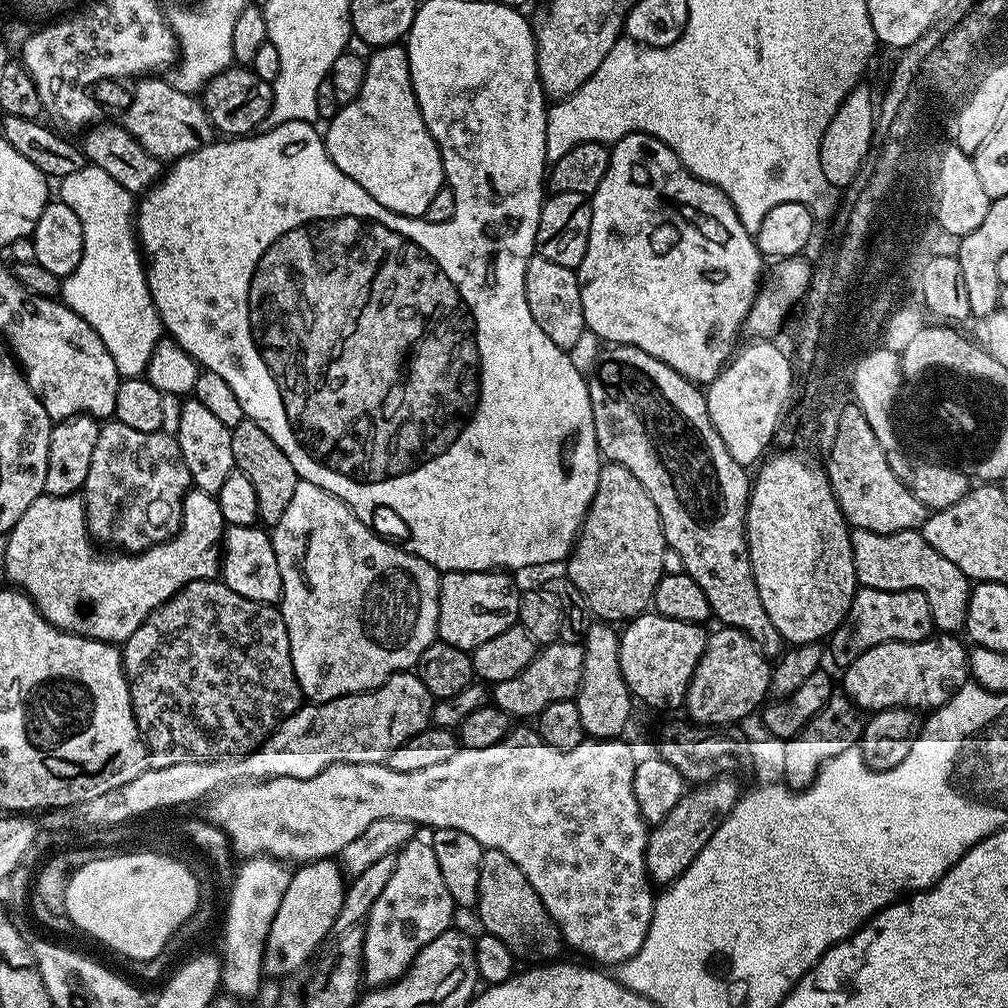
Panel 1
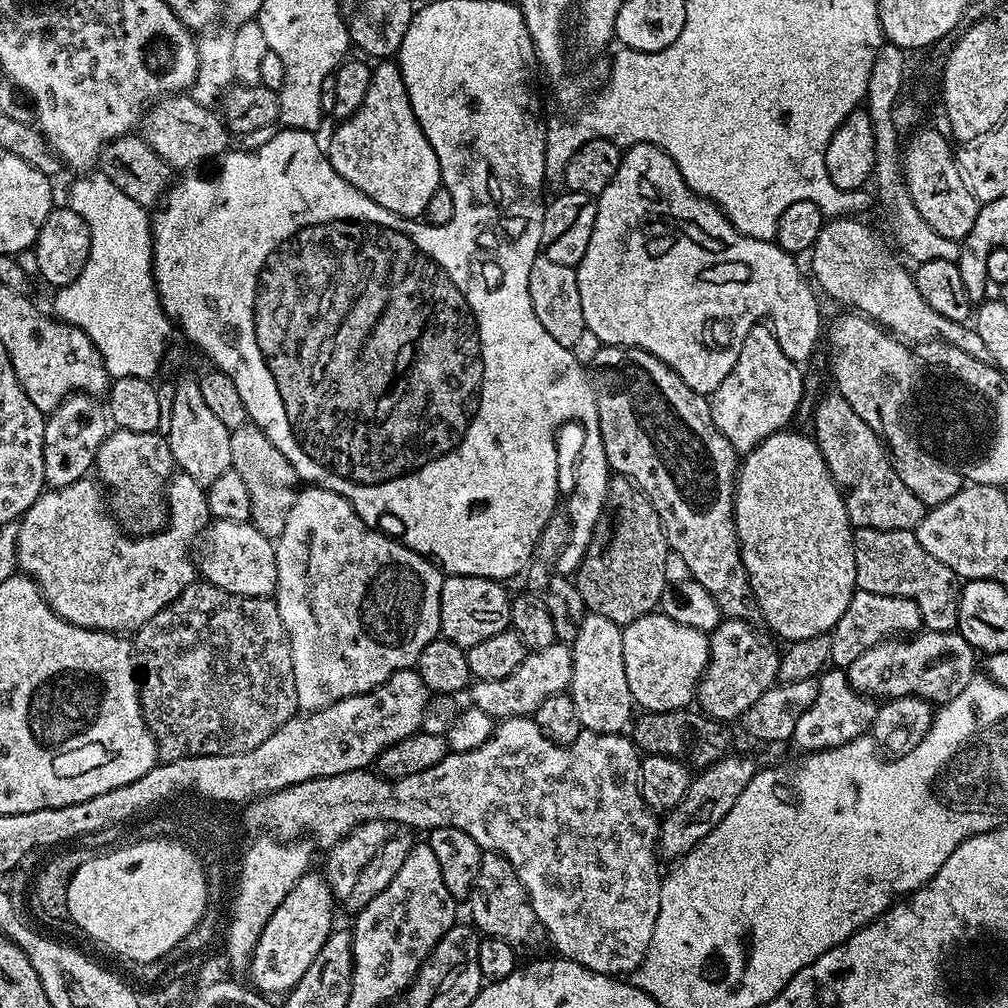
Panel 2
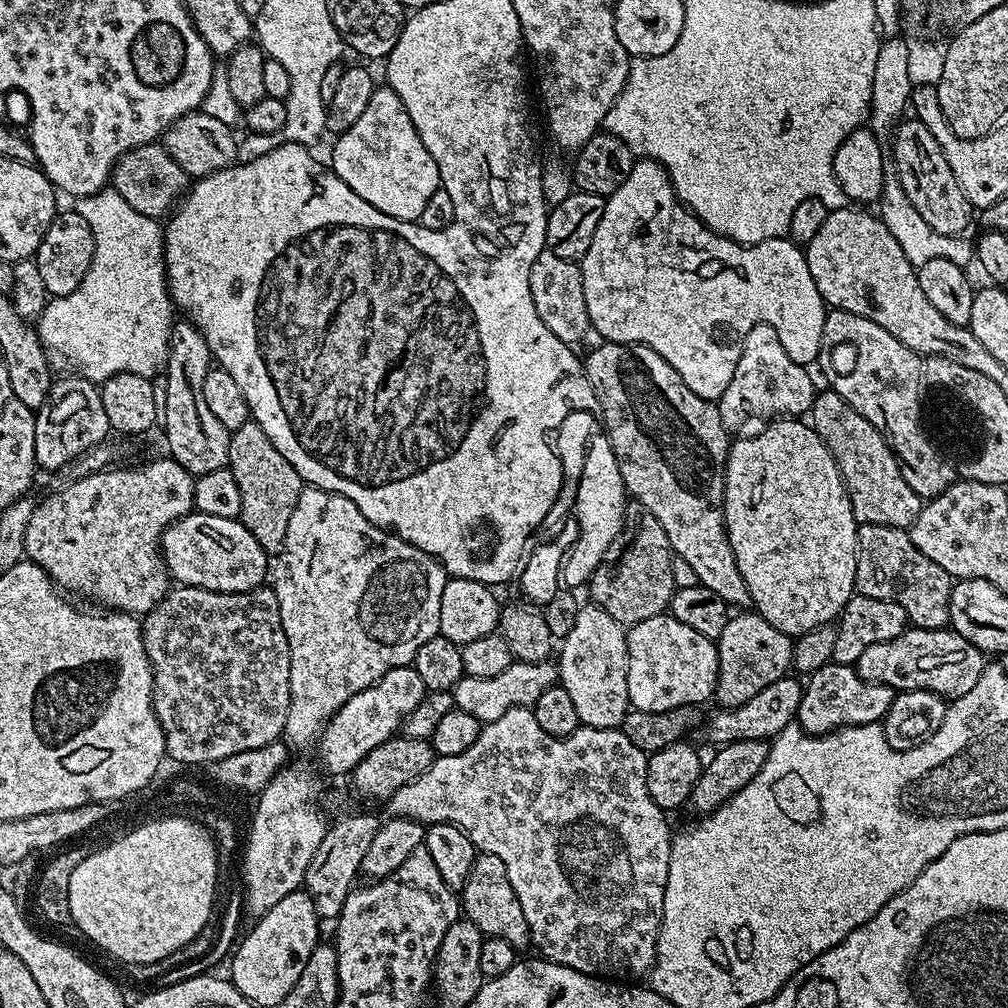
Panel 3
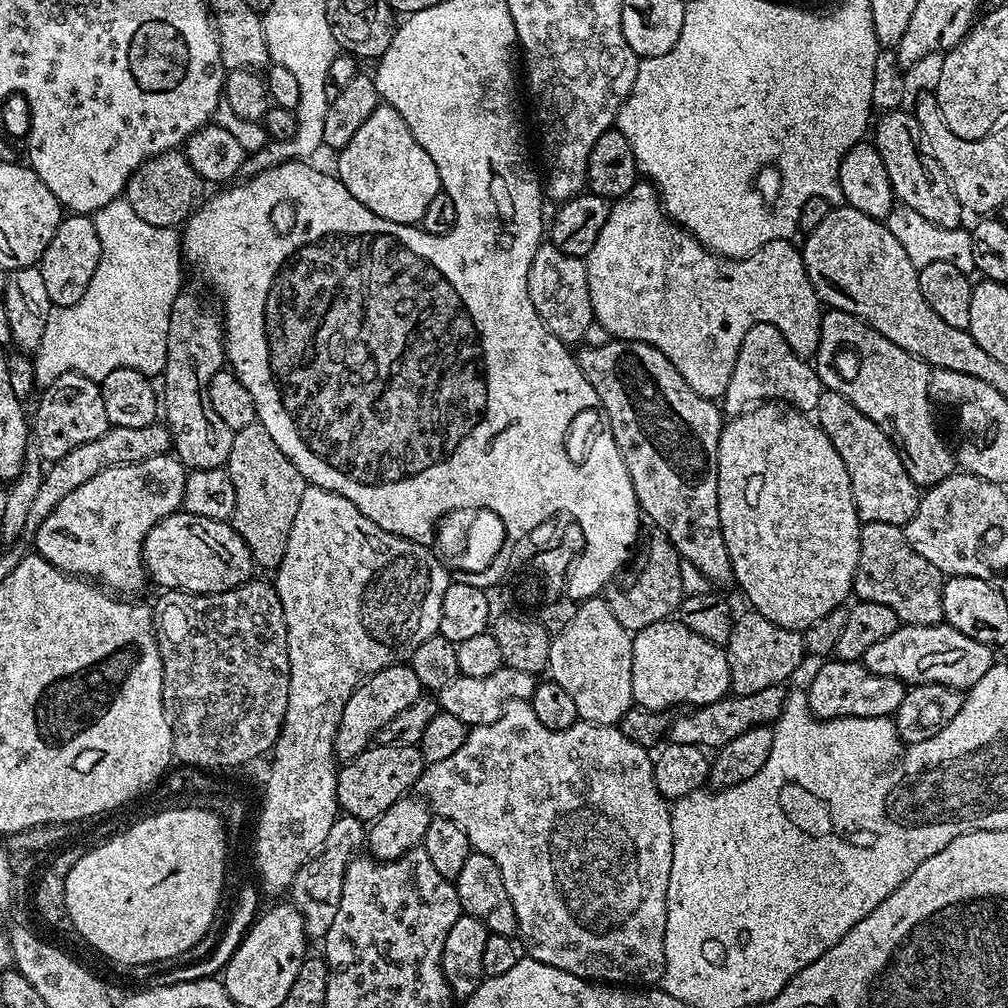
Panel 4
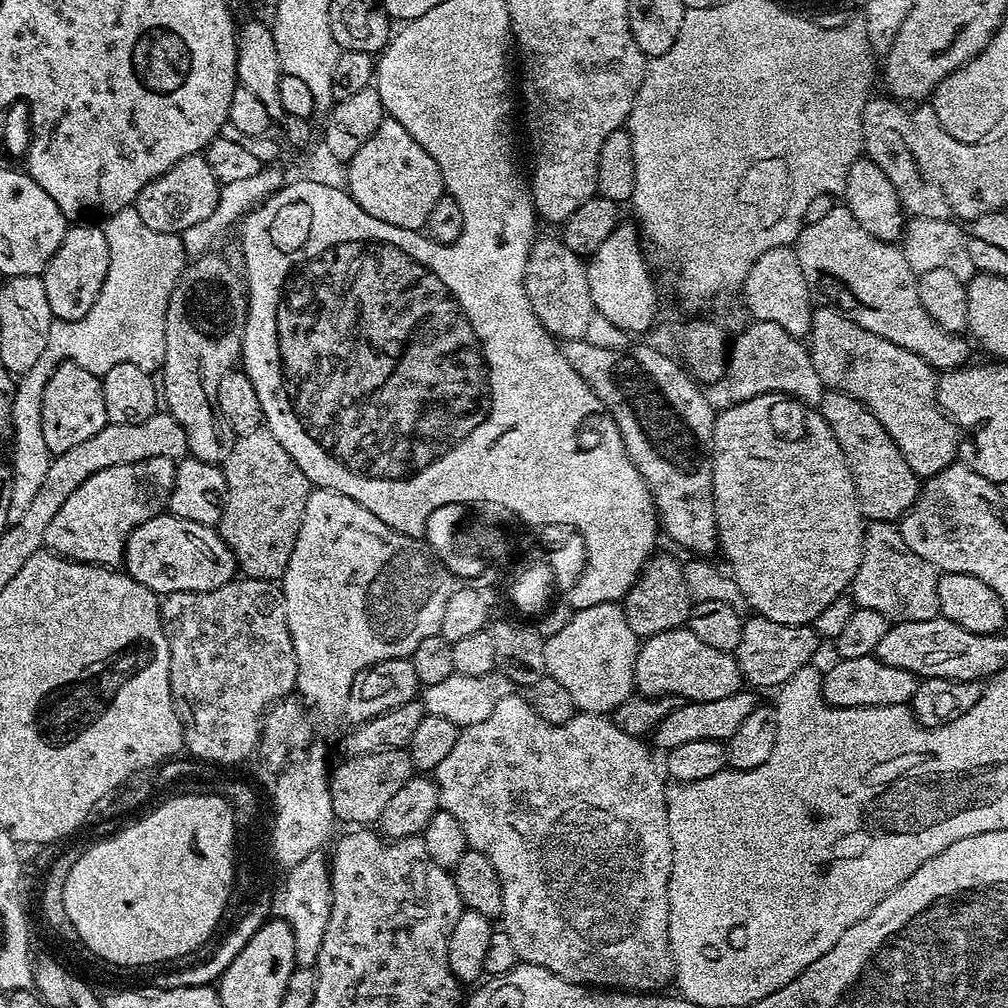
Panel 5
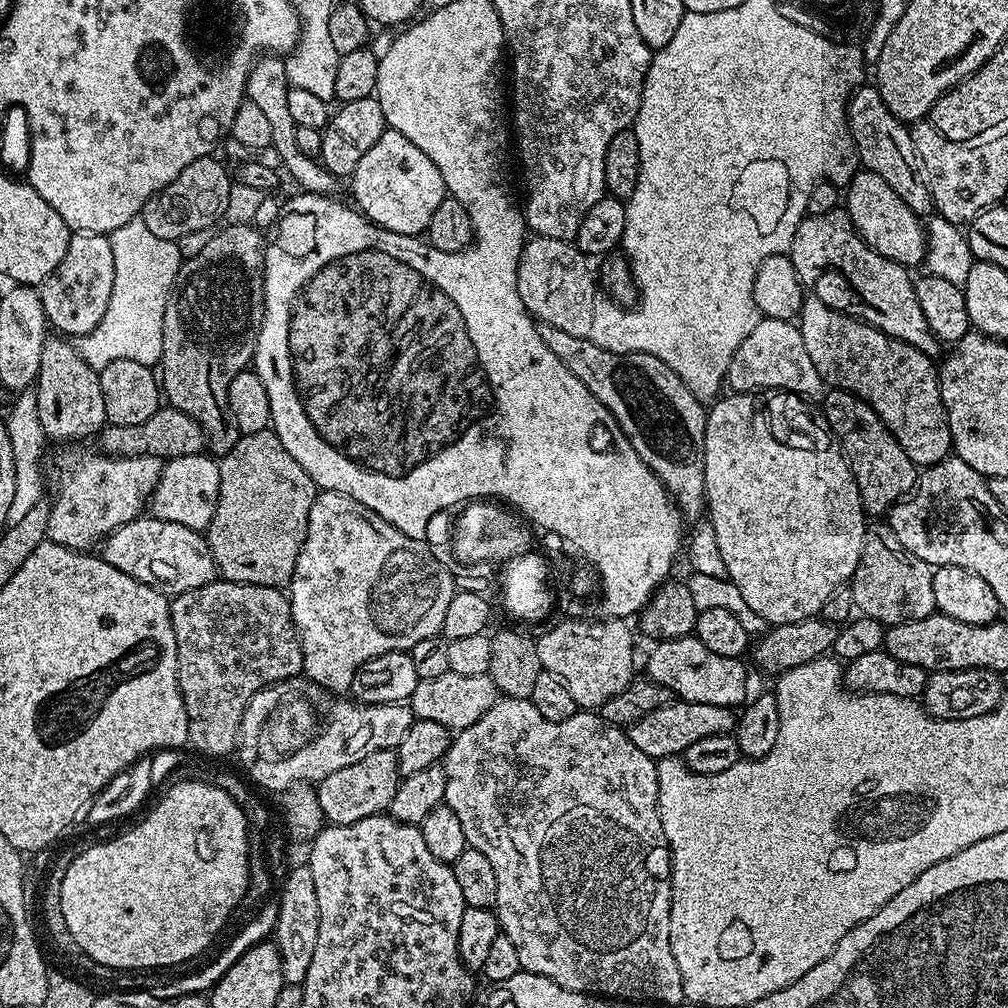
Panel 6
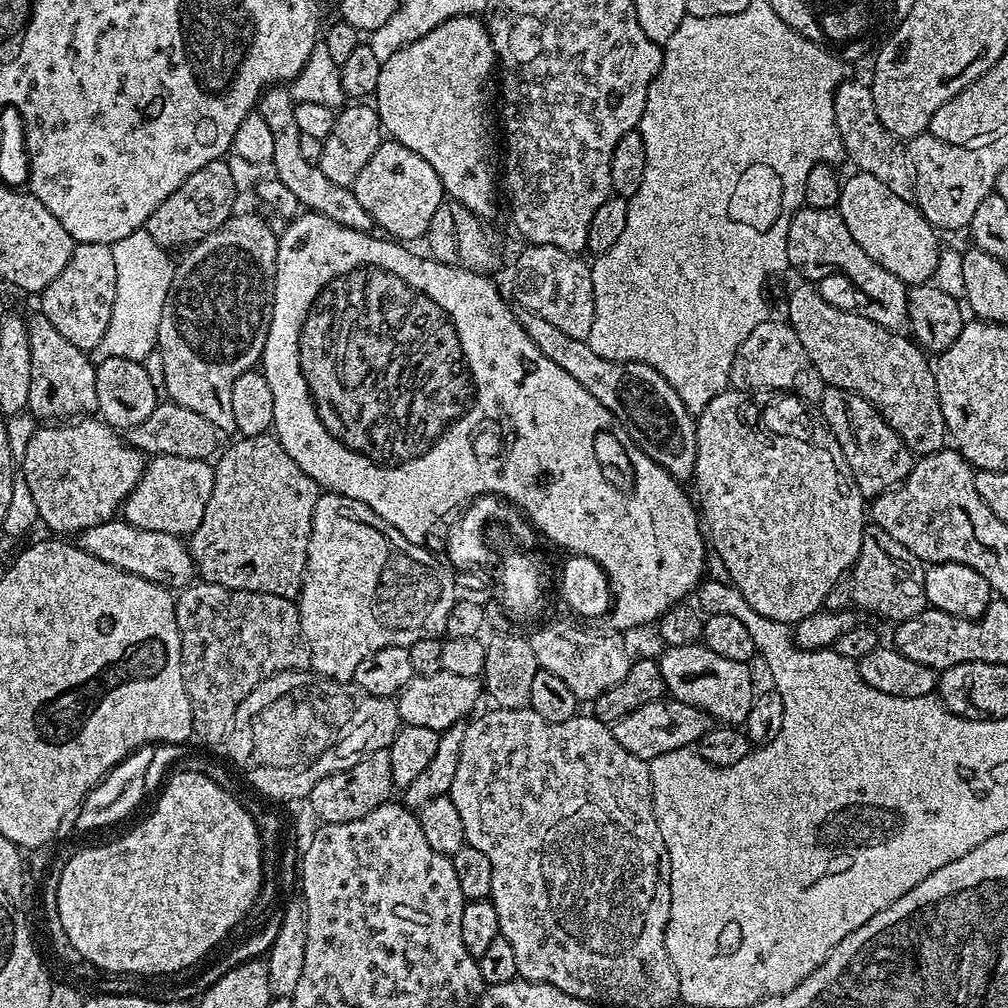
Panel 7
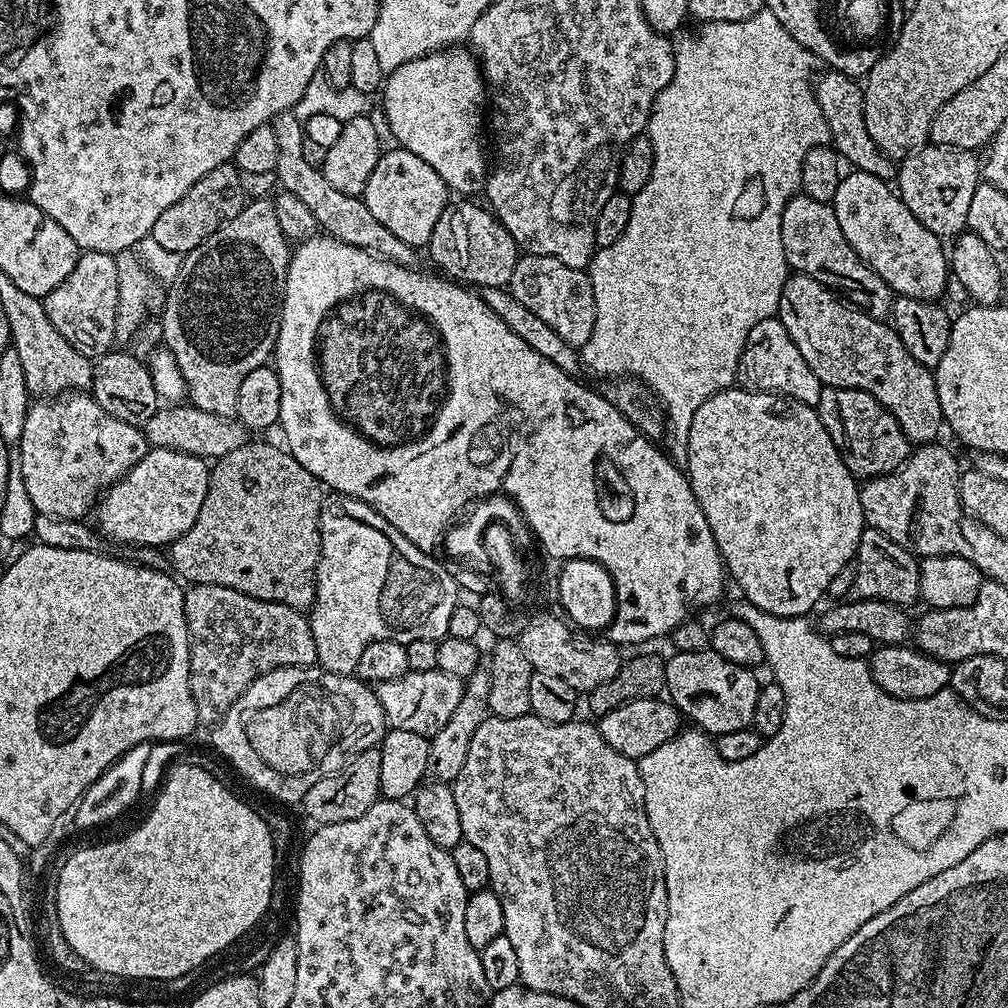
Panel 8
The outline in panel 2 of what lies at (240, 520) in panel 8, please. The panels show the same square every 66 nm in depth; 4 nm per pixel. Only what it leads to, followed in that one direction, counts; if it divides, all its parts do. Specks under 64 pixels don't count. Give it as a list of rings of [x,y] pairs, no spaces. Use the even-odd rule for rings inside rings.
[[[246,423],[231,429],[230,458],[232,469],[246,481],[246,491],[250,493],[250,523],[260,531],[267,540],[276,541],[286,527],[286,517],[290,514],[290,506],[294,506],[298,491],[298,477],[294,466],[266,438],[266,434],[254,423]]]

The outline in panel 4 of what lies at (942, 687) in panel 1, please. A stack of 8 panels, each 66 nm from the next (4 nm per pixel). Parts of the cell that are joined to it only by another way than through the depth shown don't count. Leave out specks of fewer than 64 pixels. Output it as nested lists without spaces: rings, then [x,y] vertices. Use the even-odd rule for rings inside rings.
[[[946,622],[930,626],[903,625],[890,638],[882,638],[882,642],[874,642],[870,650],[866,650],[863,664],[874,674],[882,674],[886,678],[900,680],[906,686],[914,684],[941,684],[951,688],[967,690],[978,682],[990,670],[994,663],[993,649],[982,642],[974,642],[974,638],[966,638],[958,630],[954,630]]]

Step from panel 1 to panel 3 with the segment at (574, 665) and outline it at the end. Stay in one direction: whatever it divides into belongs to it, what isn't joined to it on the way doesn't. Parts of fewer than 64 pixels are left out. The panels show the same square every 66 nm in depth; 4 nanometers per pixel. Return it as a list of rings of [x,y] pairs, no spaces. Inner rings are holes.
[[[551,659],[537,664],[517,660],[506,666],[502,674],[494,674],[494,678],[474,678],[464,675],[456,683],[451,694],[457,708],[466,710],[466,714],[474,714],[474,718],[478,718],[481,725],[485,725],[502,718],[502,714],[506,714],[506,710],[511,708],[531,708],[538,702],[538,698],[542,698],[542,694],[546,694],[548,688],[557,683],[557,680],[558,668]]]

